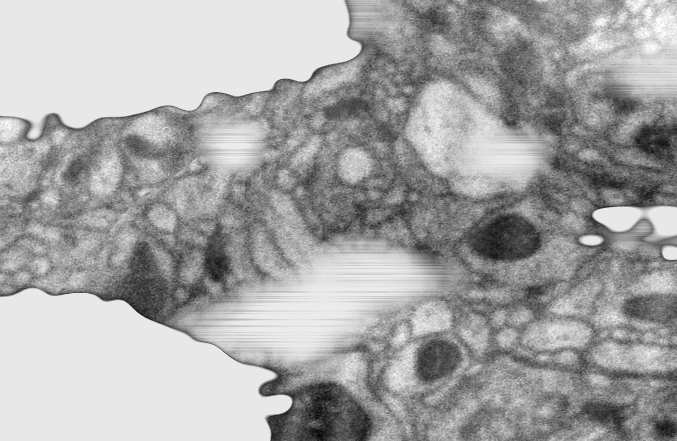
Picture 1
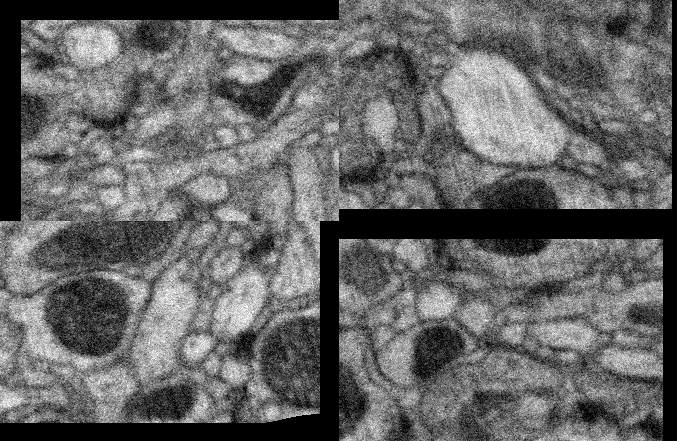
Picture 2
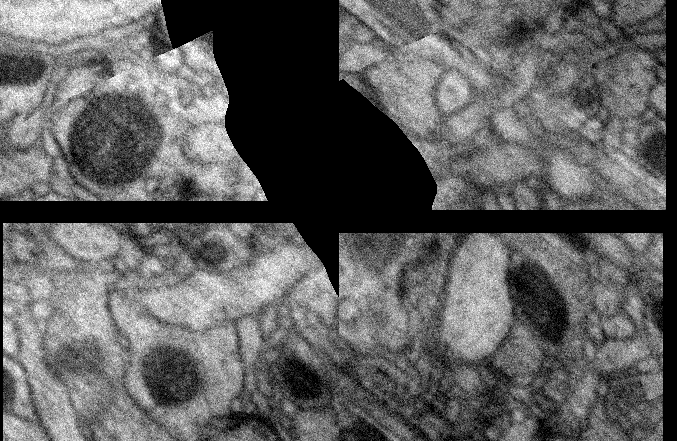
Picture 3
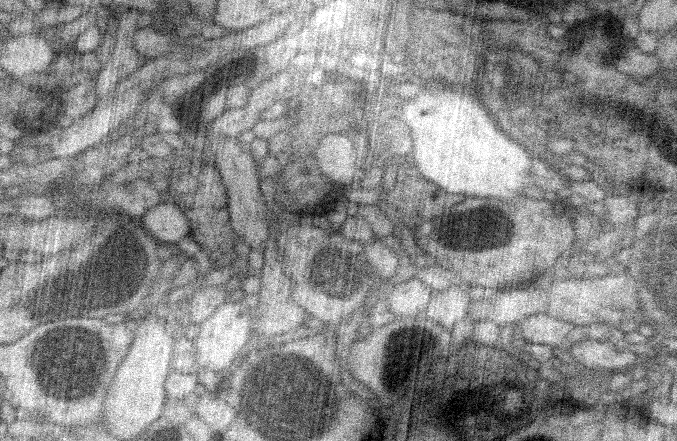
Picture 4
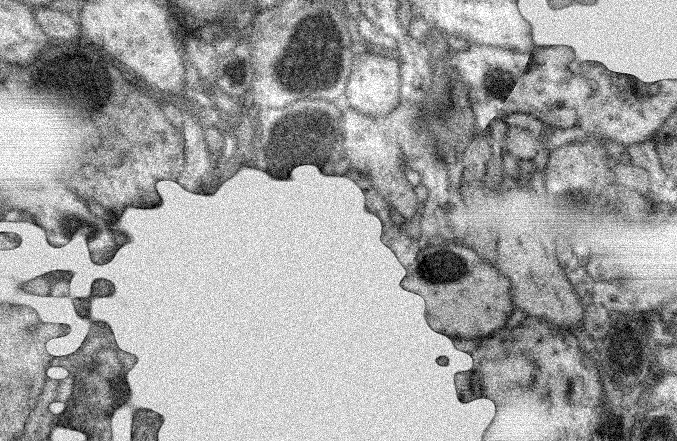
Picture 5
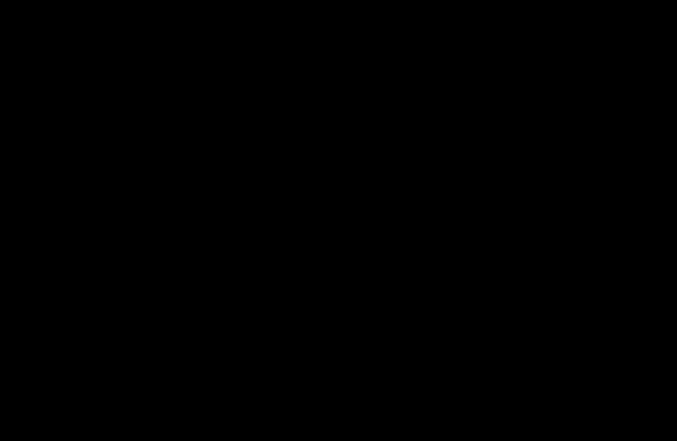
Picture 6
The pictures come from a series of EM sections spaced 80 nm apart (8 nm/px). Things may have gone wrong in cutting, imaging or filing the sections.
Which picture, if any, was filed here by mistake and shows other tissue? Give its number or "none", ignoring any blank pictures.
5

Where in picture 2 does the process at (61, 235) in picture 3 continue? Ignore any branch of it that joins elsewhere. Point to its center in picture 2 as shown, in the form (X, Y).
(243, 298)

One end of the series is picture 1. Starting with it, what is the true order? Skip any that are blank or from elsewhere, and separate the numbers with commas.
1, 2, 4, 3

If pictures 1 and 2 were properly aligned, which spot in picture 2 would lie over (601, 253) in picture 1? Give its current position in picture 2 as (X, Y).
(610, 256)

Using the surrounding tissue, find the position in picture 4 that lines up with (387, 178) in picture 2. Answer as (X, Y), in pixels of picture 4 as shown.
(345, 210)

